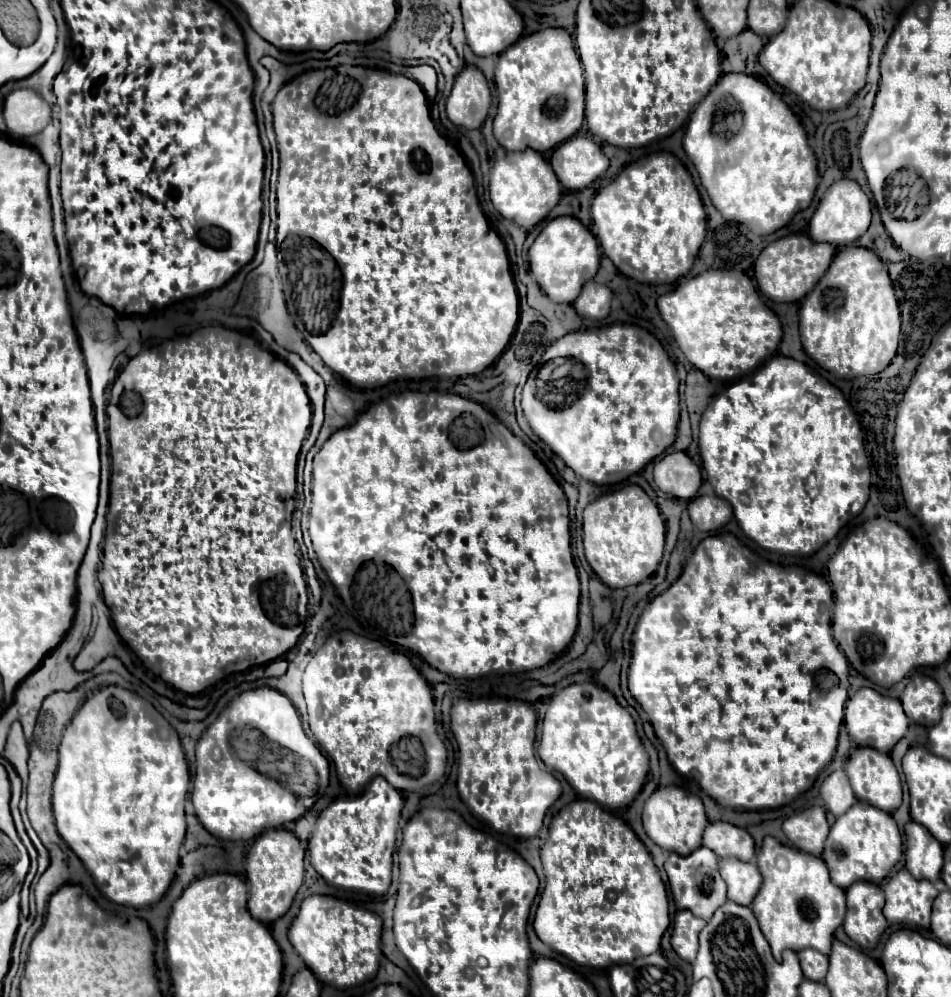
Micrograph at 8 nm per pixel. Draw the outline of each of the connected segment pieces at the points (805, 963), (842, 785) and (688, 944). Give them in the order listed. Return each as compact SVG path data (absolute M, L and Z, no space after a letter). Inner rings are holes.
M802 949L798 953L798 959L800 959L800 965L802 965L806 979L824 981L826 973L828 973L828 957L826 955L822 955L816 949Z
M842 769L830 773L824 779L824 783L820 787L820 795L824 799L826 809L836 817L844 815L856 803L856 795L854 795L850 781Z
M678 911L672 929L672 947L684 961L694 961L698 953L698 933L704 929L706 921L694 917L690 911Z

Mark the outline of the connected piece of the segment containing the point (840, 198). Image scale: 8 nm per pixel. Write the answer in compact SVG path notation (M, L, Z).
M842 179L838 183L834 183L828 193L824 195L824 199L820 201L816 213L810 219L810 237L816 241L824 241L830 245L850 245L854 243L858 237L862 237L870 225L872 219L872 205L868 195L860 189L860 185L852 179Z

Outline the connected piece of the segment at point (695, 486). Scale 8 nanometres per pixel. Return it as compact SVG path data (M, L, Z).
M674 451L656 461L654 481L664 493L678 499L692 499L702 485L702 473L686 453Z

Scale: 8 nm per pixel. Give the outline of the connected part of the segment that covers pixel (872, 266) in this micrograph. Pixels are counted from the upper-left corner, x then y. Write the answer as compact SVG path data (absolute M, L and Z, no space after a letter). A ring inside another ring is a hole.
M844 247L834 257L824 279L806 295L800 311L800 341L804 351L826 371L836 373L840 379L854 379L884 371L896 355L901 337L900 307L894 295L892 281L880 257L864 247Z

